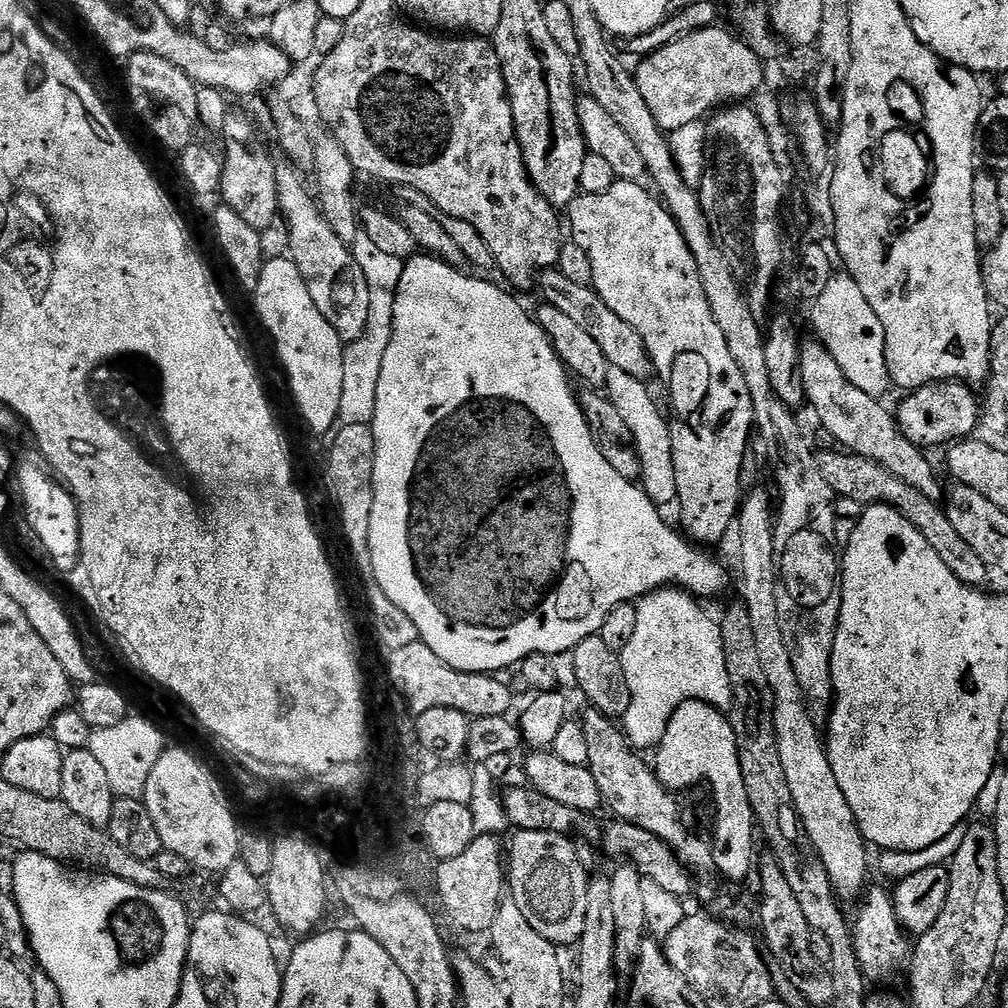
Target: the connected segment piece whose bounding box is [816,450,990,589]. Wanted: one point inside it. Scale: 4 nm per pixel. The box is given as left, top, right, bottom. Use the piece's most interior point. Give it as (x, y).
(857, 478)

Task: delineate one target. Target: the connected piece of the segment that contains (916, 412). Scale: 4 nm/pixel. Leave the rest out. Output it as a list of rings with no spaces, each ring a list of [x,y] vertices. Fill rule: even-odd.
[[[939,380],[937,384],[927,384],[921,388],[909,391],[908,396],[900,404],[900,409],[895,409],[894,415],[897,424],[899,424],[904,437],[910,442],[914,442],[921,450],[928,448],[940,448],[951,446],[957,442],[963,442],[975,433],[976,427],[979,426],[982,404],[976,401],[976,396],[971,387],[963,382],[955,380]]]

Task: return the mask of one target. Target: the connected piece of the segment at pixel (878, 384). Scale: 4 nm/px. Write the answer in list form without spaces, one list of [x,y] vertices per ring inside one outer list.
[[[851,274],[833,275],[830,286],[822,292],[818,299],[811,301],[812,328],[821,343],[834,354],[838,366],[842,366],[842,374],[858,390],[866,390],[866,394],[884,398],[888,388],[893,387],[892,374],[888,369],[888,342],[882,322],[878,322],[878,314],[866,302],[866,294],[862,294],[862,286]]]

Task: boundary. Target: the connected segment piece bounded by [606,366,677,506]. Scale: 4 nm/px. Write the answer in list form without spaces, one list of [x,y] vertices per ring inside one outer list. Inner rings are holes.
[[[610,366],[606,390],[609,399],[614,404],[627,424],[633,443],[640,458],[641,485],[644,492],[658,506],[674,504],[677,494],[677,476],[673,462],[671,431],[649,390],[647,383],[634,378],[626,371]]]

